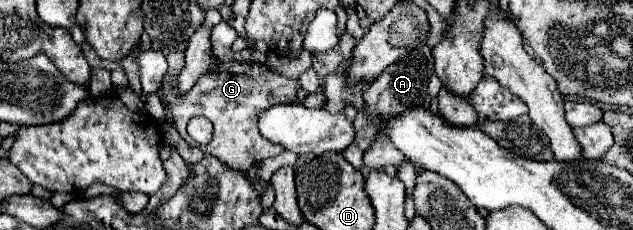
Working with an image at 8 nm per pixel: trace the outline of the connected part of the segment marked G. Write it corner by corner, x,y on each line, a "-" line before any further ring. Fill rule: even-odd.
223,62
221,68
207,70
205,74
199,76
195,86
181,94
177,90
177,80
171,80
169,74
163,76
163,98
167,104
167,110
171,112
171,118
175,122
175,128
183,136
185,142
195,146
195,140
187,134
187,122
191,116
205,116
211,120
215,132
213,138
207,146
199,146
205,154
217,156
223,164
229,164
229,168
235,170
249,170
255,162
271,158
281,154
285,148
279,144
273,144
257,132
257,112
263,112
269,106
275,104
289,104
295,100
299,82
285,78
277,72
271,70
271,80
269,80
269,68
263,64
253,64
253,62

